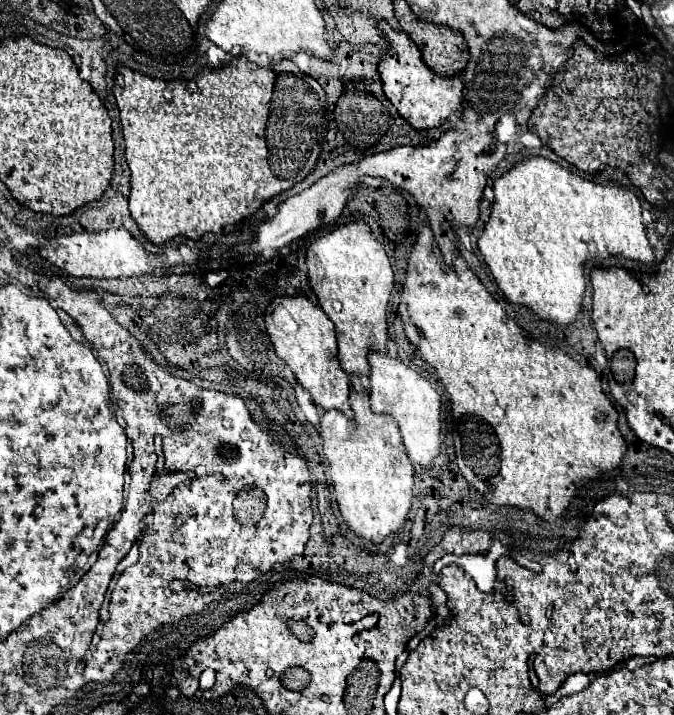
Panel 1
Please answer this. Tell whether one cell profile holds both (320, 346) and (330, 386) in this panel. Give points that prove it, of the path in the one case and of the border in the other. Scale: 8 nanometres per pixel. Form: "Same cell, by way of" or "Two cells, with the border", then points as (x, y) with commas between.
Same cell, by way of (328, 386)

